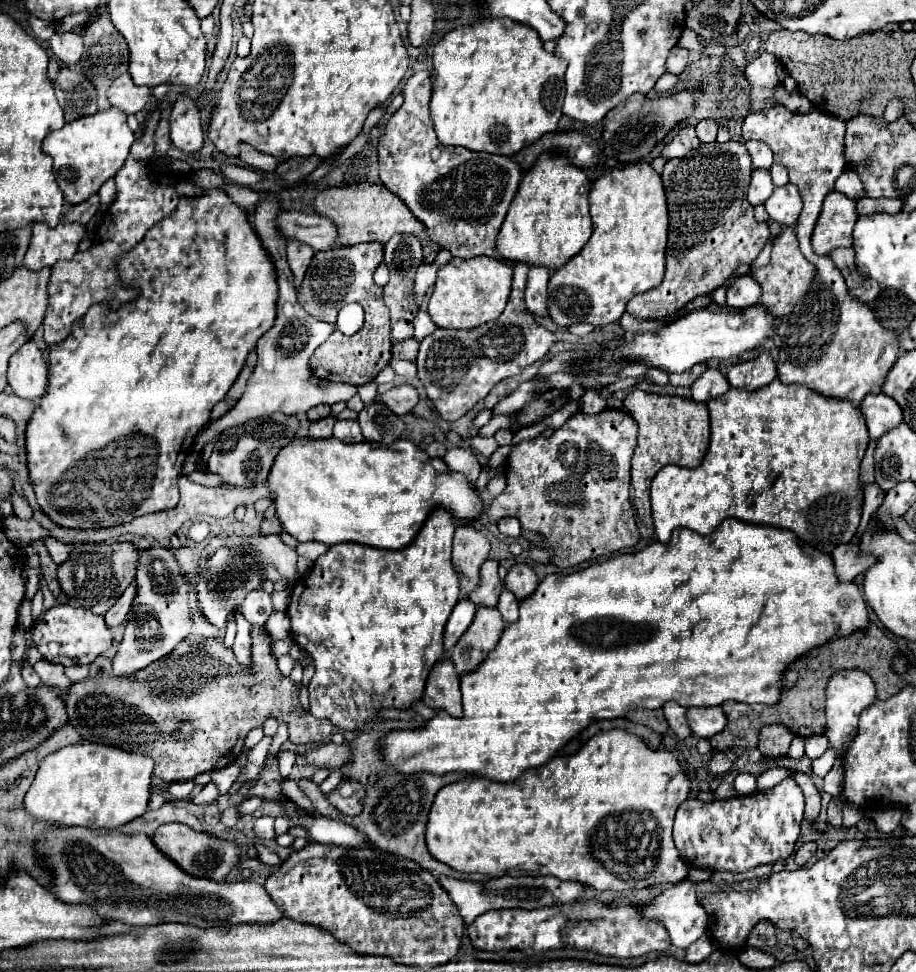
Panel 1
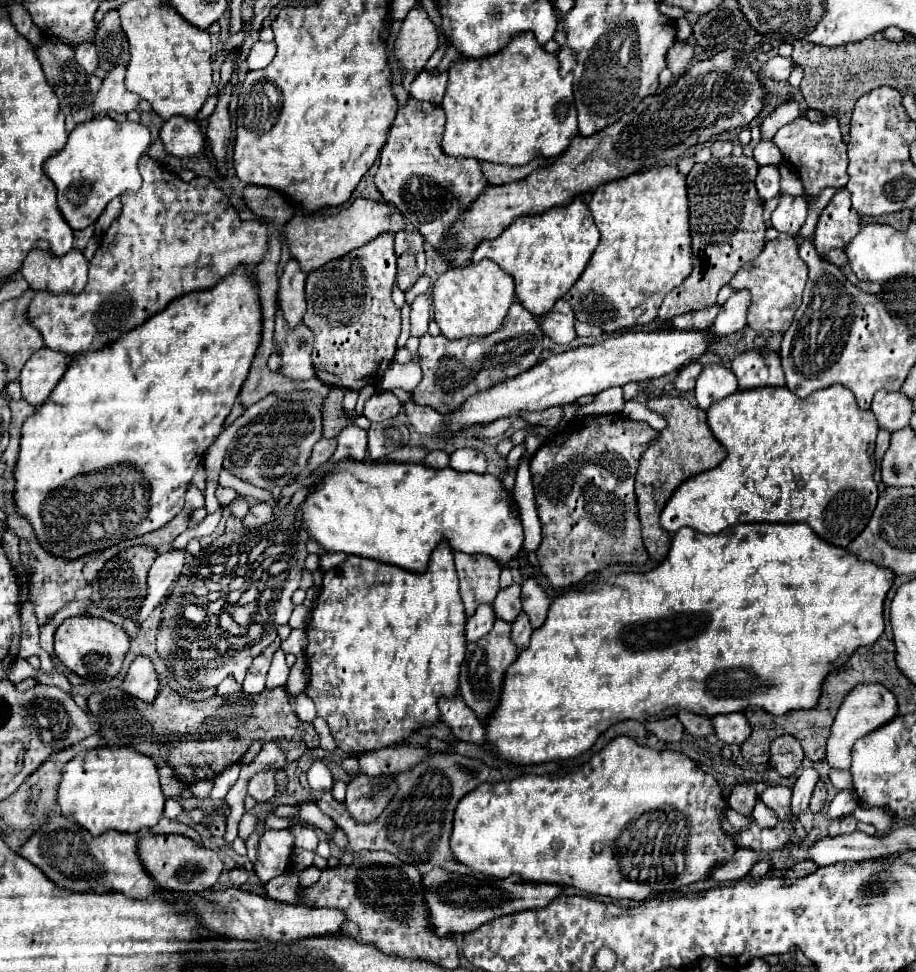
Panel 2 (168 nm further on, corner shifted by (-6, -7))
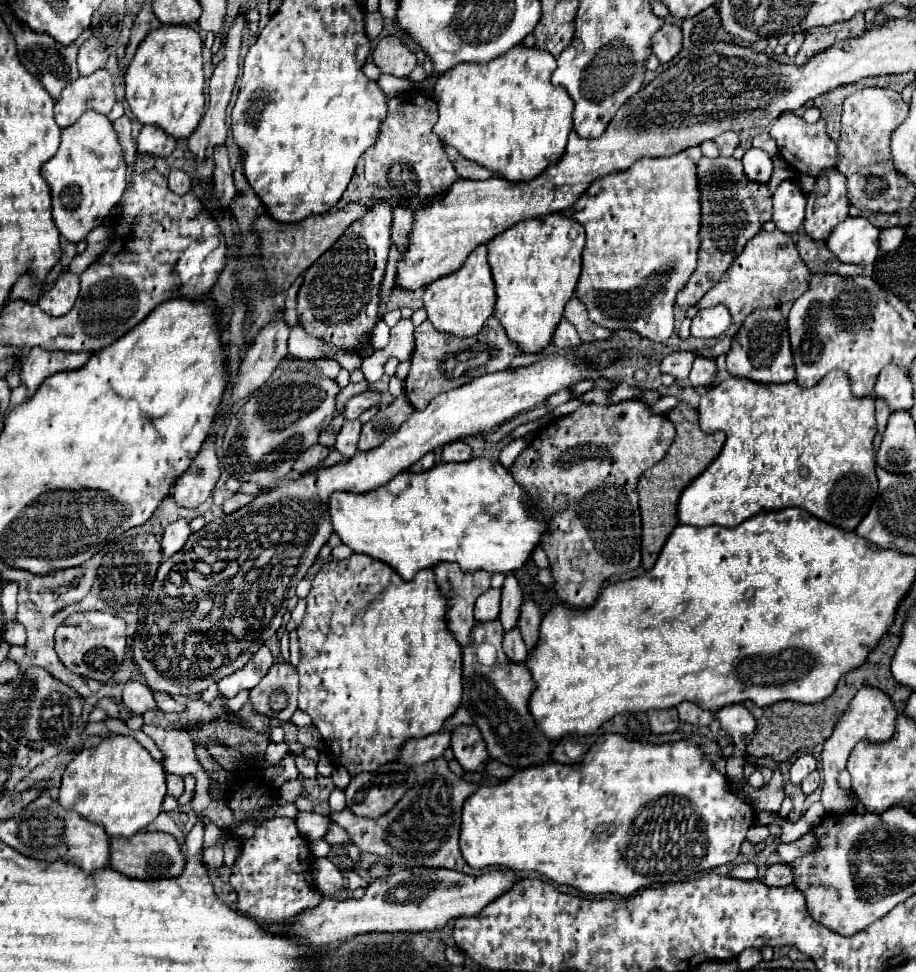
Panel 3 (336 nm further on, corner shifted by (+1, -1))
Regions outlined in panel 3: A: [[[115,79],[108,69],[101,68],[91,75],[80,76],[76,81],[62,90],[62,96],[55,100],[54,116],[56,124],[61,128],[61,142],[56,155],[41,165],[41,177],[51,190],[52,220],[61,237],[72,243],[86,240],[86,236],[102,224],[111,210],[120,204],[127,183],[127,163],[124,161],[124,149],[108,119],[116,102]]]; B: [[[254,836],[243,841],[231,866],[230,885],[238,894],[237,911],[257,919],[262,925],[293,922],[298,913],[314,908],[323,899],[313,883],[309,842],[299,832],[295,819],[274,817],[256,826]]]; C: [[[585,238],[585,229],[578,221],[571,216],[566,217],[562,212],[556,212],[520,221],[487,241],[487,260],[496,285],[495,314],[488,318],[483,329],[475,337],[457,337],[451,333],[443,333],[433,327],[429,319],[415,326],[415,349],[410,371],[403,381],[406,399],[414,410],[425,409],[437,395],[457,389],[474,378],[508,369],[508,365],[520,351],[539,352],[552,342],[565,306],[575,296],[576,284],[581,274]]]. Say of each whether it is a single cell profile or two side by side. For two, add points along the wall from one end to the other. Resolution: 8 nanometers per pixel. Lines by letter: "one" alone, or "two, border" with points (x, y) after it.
A: two, border (106, 115), (96, 110), (87, 109), (72, 124), (61, 128)
B: one
C: two, border (495, 313), (505, 331), (520, 350)

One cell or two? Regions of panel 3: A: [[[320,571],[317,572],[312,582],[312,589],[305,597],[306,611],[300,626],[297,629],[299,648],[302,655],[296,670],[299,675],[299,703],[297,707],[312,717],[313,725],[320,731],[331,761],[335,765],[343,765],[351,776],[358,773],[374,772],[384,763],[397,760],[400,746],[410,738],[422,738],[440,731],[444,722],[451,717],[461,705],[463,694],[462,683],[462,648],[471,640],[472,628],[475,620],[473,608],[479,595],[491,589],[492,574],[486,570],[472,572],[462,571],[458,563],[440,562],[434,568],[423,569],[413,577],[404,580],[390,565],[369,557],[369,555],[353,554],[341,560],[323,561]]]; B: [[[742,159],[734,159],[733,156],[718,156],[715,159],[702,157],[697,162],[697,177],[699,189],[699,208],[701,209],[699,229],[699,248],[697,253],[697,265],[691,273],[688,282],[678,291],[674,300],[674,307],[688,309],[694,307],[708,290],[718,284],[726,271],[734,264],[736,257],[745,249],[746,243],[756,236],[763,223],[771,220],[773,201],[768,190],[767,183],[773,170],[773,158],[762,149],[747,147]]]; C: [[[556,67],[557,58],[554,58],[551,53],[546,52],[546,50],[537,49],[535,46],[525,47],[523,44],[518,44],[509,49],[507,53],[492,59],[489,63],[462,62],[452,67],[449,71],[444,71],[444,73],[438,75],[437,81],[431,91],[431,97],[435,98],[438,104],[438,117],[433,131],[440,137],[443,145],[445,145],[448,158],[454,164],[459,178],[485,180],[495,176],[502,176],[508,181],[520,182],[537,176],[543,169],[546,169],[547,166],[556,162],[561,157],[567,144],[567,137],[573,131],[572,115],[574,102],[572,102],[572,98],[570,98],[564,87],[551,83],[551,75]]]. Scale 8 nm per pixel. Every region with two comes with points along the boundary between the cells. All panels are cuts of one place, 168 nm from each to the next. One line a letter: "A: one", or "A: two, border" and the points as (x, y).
A: two, border (433, 568), (435, 583), (446, 601), (447, 627), (461, 648)
B: two, border (741, 159), (743, 172), (752, 181), (766, 184)
C: two, border (445, 146), (453, 146), (463, 156), (496, 171), (499, 175)

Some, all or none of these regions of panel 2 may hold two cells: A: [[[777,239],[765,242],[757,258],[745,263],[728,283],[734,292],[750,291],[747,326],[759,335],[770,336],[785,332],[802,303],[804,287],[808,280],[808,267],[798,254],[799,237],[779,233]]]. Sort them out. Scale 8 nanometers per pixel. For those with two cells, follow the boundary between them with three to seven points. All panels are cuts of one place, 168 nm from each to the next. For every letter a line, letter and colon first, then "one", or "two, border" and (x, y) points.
A: one

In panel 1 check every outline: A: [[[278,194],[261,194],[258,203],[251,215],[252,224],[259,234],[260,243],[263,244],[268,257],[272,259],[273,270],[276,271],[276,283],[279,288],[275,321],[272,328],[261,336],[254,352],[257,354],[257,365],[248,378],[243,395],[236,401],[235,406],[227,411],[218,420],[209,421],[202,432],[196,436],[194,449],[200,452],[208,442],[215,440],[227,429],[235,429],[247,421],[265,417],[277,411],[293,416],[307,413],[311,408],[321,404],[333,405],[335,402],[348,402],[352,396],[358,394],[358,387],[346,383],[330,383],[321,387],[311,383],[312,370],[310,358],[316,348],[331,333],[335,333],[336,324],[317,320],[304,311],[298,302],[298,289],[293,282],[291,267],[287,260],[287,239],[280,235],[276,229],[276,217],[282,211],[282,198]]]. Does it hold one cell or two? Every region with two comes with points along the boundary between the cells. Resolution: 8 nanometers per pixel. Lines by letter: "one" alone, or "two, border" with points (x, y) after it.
A: one

